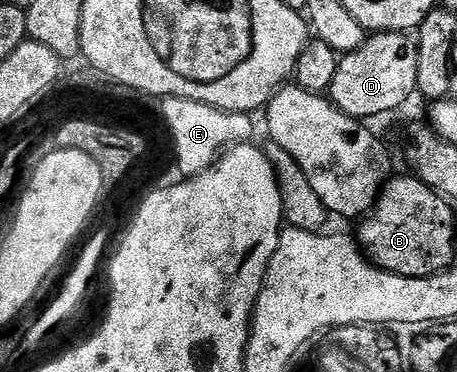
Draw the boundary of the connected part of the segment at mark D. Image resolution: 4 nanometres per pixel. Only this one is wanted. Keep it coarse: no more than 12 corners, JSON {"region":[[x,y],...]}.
{"region":[[404,33],[344,55],[327,91],[352,118],[400,111],[417,88]]}

